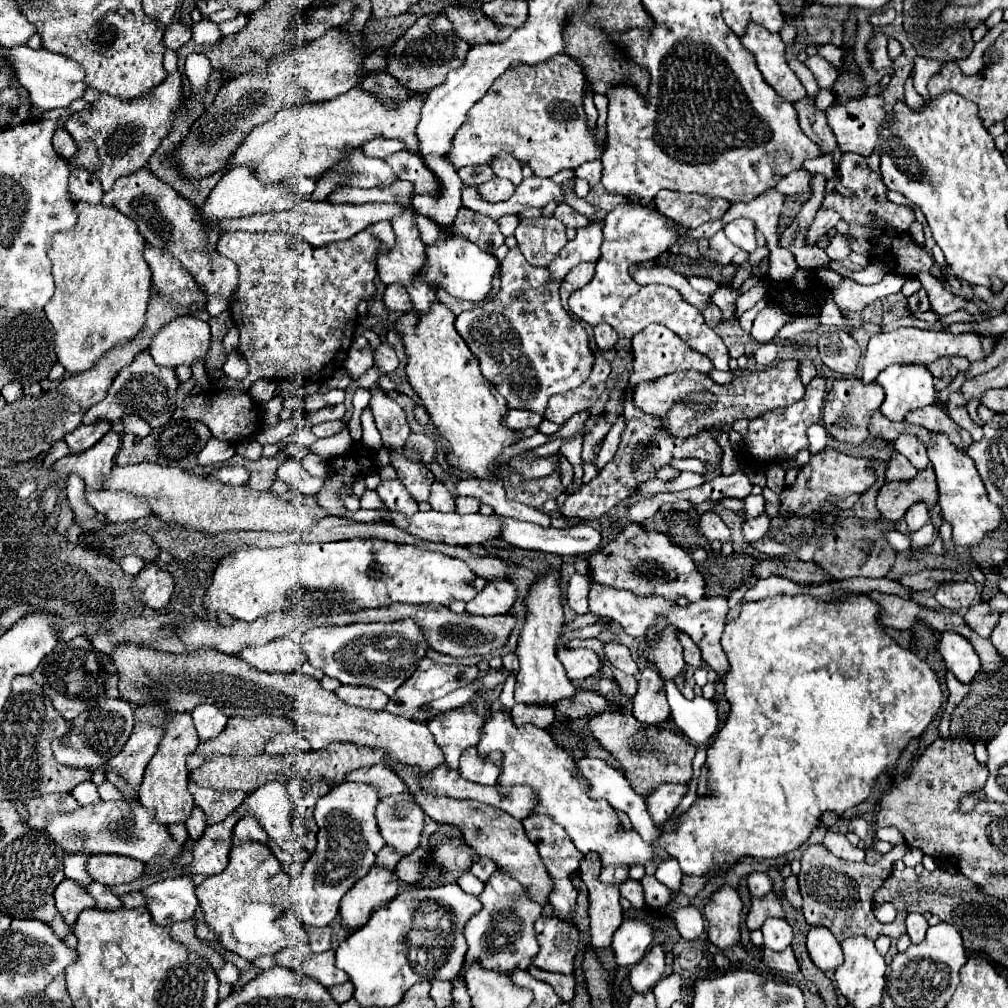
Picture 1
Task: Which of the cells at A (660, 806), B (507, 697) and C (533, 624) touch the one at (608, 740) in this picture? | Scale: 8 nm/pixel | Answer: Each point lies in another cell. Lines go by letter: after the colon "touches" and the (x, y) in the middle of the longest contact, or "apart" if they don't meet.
A: touches (664, 783)
B: apart
C: apart

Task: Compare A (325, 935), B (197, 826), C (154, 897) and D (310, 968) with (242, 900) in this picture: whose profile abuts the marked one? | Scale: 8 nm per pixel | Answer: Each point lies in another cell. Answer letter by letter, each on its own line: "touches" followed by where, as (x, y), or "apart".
A: touches (307, 935)
B: apart
C: touches (196, 895)
D: touches (289, 946)

